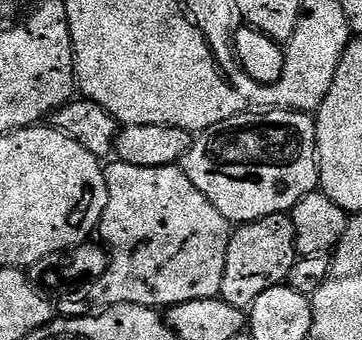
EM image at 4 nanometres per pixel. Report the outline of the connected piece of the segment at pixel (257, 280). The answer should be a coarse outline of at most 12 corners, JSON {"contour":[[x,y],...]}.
{"contour":[[292,216],[234,228],[220,298],[248,310],[288,282]]}

